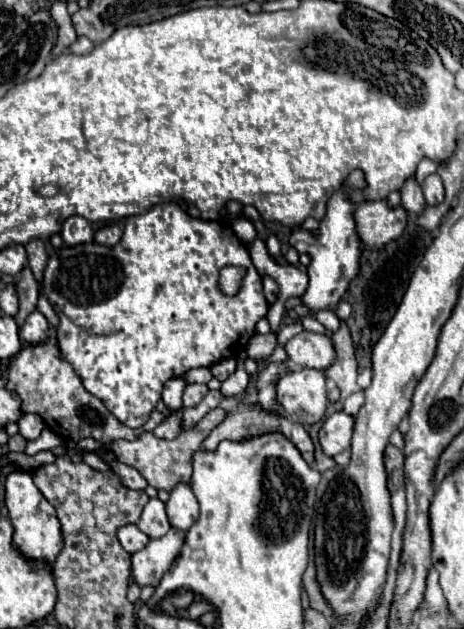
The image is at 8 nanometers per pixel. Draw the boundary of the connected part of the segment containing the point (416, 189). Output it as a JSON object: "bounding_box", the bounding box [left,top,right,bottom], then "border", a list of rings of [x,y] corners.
{"bounding_box":[400,176,426,214],"border":[[[410,176],[410,178],[404,182],[404,186],[402,186],[400,192],[402,192],[402,206],[404,206],[406,210],[416,212],[416,214],[420,214],[420,212],[424,210],[426,202],[424,202],[424,194],[422,194],[422,188],[420,188],[416,176]]]}

